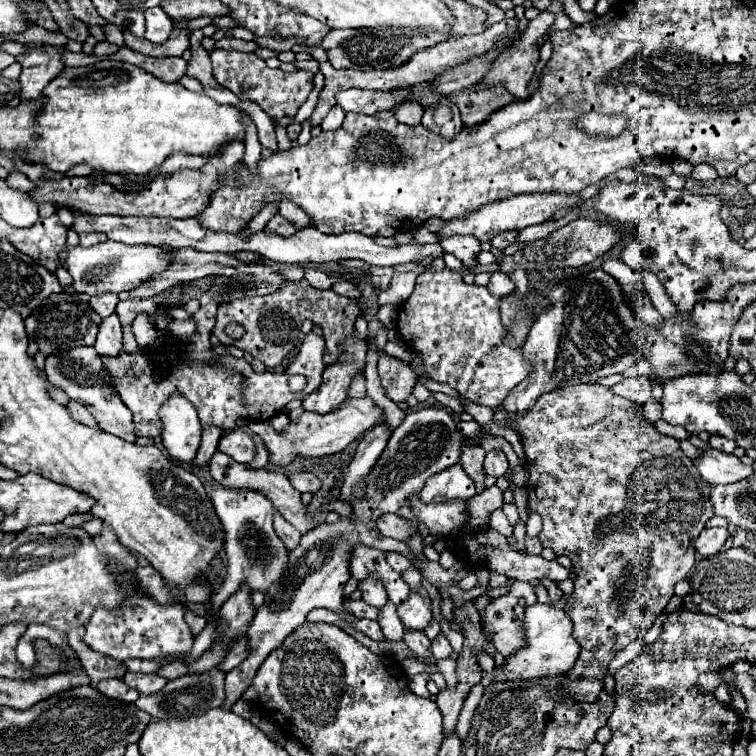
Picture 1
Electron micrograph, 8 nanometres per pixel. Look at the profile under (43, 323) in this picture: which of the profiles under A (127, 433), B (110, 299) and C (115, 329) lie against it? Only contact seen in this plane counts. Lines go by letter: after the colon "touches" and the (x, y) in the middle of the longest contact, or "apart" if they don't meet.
A: touches (69, 349)
B: touches (94, 310)
C: touches (97, 331)

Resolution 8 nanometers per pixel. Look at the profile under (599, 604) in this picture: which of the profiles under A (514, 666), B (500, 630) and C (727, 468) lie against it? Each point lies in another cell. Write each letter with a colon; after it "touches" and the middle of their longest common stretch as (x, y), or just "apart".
A: touches (575, 638)
B: apart
C: touches (701, 475)

